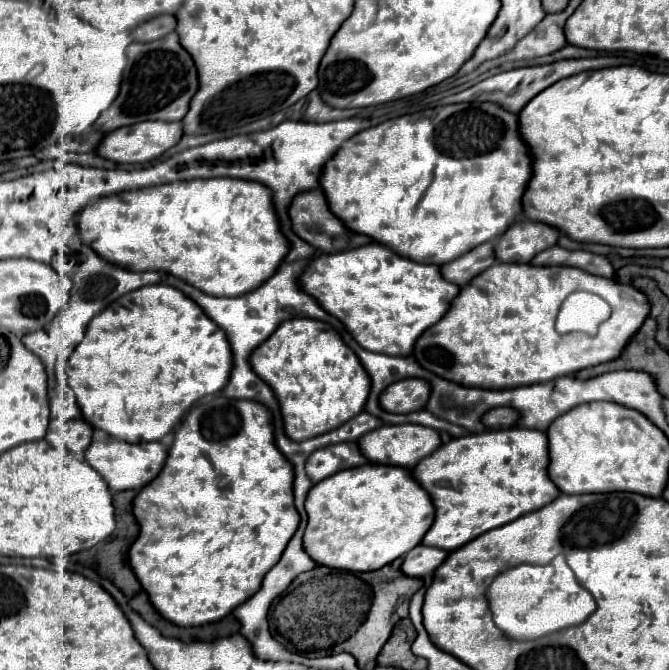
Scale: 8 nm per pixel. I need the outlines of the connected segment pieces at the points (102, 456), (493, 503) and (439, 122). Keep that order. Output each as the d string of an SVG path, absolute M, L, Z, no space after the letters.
M103 439L87 447L85 459L107 481L113 493L125 489L139 491L143 485L153 481L163 469L163 463L167 459L167 447L161 443L125 443L117 439Z
M511 427L499 431L483 431L483 433L463 435L441 445L439 449L435 449L435 453L423 457L423 461L419 461L419 465L411 469L415 481L419 481L419 485L427 489L435 505L435 521L427 531L427 535L423 537L421 545L431 545L449 553L473 541L475 537L483 535L489 529L511 523L521 515L537 511L543 505L551 503L559 495L559 489L549 479L547 465L549 465L547 435L535 429Z
M473 101L473 103L433 107L433 109L425 109L419 113L403 115L403 117L379 123L375 127L369 127L363 133L357 133L355 137L345 141L337 149L335 157L331 157L331 161L327 161L327 165L321 169L319 185L327 197L327 203L331 205L331 213L335 213L339 217L339 221L343 221L343 225L347 225L347 229L351 229L359 235L367 235L373 241L383 243L389 249L395 249L395 253L403 253L403 257L411 257L411 261L443 265L443 263L453 261L455 257L461 257L463 253L471 251L473 247L477 247L485 241L493 241L493 239L501 237L505 233L505 229L511 225L511 221L515 221L515 217L521 215L521 197L525 193L529 179L531 179L531 157L529 157L527 145L521 141L521 137L517 133L517 115L501 109L495 103Z

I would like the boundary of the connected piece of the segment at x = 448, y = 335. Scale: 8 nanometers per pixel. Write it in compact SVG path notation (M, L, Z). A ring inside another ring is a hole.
M499 263L491 265L487 273L479 273L475 281L469 281L459 289L459 297L451 301L451 309L447 309L447 317L437 321L427 329L419 341L415 343L413 357L423 365L423 369L459 385L471 385L481 389L509 389L521 385L533 385L557 379L561 375L571 375L579 369L593 367L605 361L611 361L621 355L627 339L635 335L635 331L643 325L649 315L649 301L635 287L619 285L613 279L595 277L581 269L573 267L533 267L533 265L515 265L515 263ZM573 291L589 291L599 295L611 305L611 317L599 327L597 337L585 337L585 343L569 343L569 337L561 337L555 331L555 317L565 301L565 297Z

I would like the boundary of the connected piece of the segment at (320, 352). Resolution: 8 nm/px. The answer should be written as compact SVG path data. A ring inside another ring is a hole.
M297 317L297 319L283 321L273 331L273 335L251 353L249 363L251 363L251 369L273 389L281 407L285 433L293 441L305 441L305 439L323 435L331 429L337 429L351 417L359 415L369 397L369 375L363 369L361 361L343 343L341 335L331 325L317 319Z

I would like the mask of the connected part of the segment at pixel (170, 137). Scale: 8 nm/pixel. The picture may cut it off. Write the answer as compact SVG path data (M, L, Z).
M143 121L143 123L133 123L129 127L115 129L115 131L107 133L101 139L101 143L97 145L95 153L99 157L103 157L103 159L113 161L113 163L141 165L141 163L149 163L149 161L155 161L157 157L161 157L167 149L171 149L173 145L177 145L181 137L183 137L183 125L179 121L175 121L175 123L167 123L167 121Z

